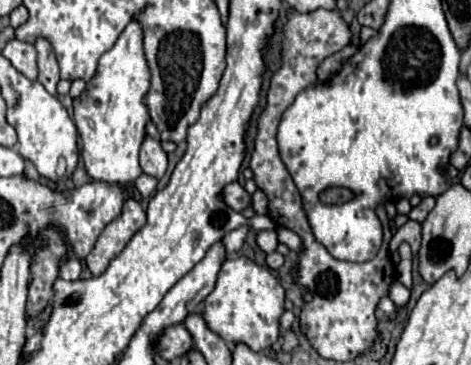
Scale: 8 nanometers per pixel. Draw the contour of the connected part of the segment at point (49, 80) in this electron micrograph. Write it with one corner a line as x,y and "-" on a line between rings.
47,40
35,42
37,54
39,54
39,82
45,86
45,90
53,96
57,96
57,82
59,82
59,66
53,54
53,48

